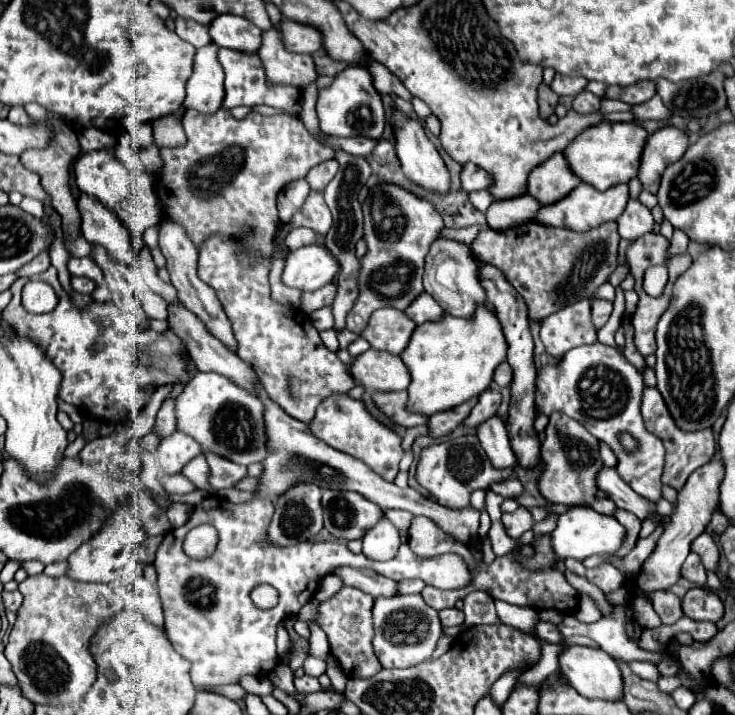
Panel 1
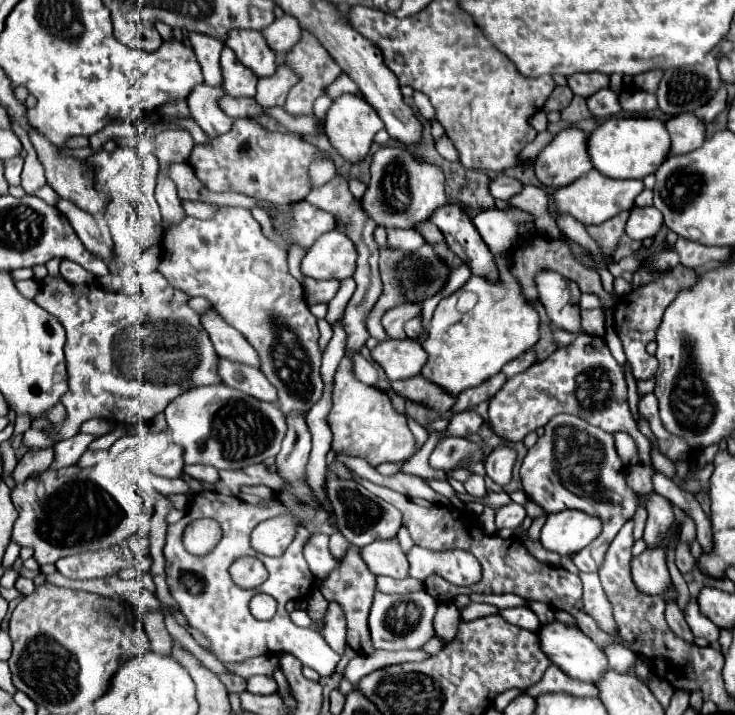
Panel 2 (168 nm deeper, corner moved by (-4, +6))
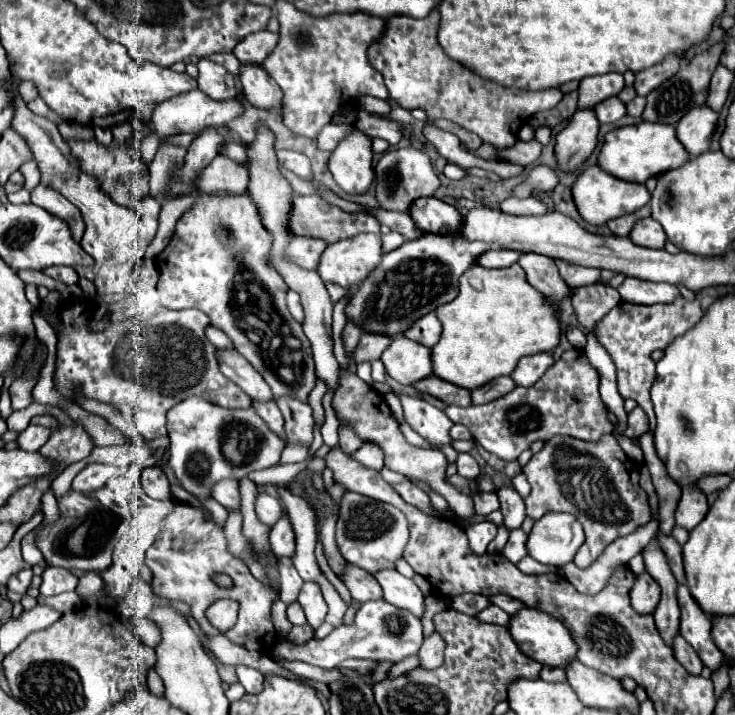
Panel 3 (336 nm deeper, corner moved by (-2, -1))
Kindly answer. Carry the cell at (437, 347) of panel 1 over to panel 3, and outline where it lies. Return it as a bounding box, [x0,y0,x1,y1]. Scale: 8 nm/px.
[432,264,560,390]

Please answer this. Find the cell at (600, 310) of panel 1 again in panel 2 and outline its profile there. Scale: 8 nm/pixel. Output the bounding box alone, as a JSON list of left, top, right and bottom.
[582,309,604,337]

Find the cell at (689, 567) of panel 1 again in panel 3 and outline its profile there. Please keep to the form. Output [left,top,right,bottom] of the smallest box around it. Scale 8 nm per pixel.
[656,532,684,584]

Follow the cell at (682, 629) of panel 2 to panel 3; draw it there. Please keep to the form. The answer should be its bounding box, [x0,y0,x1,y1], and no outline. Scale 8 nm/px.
[674,636,702,674]

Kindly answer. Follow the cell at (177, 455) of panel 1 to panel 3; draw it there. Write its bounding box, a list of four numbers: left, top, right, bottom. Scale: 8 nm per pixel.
[142,466,172,500]

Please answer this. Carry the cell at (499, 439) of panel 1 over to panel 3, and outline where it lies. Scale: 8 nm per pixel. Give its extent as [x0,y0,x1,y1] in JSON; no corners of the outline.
[498,486,526,530]

